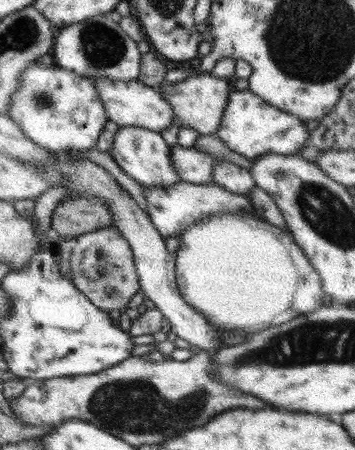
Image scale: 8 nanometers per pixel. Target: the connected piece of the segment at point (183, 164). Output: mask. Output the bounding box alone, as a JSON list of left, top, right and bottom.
[172,147,220,184]

